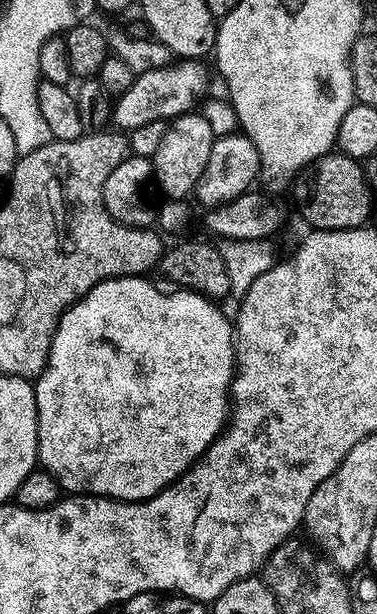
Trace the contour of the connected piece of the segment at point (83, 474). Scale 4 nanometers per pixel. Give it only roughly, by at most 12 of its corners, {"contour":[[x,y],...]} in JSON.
{"contour":[[144,275],[60,317],[38,461],[145,501],[223,434],[234,325]]}

